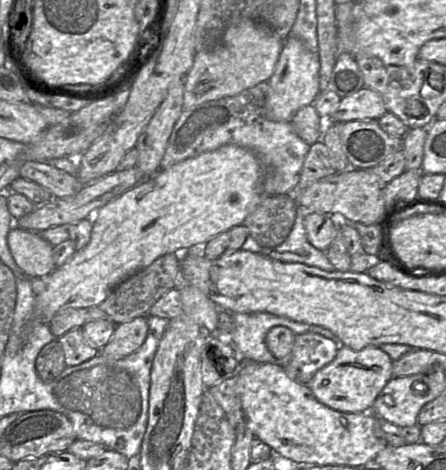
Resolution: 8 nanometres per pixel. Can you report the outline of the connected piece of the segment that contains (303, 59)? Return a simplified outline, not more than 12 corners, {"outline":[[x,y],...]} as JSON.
{"outline":[[289,35],[267,81],[266,117],[291,122],[320,94],[318,55]]}

